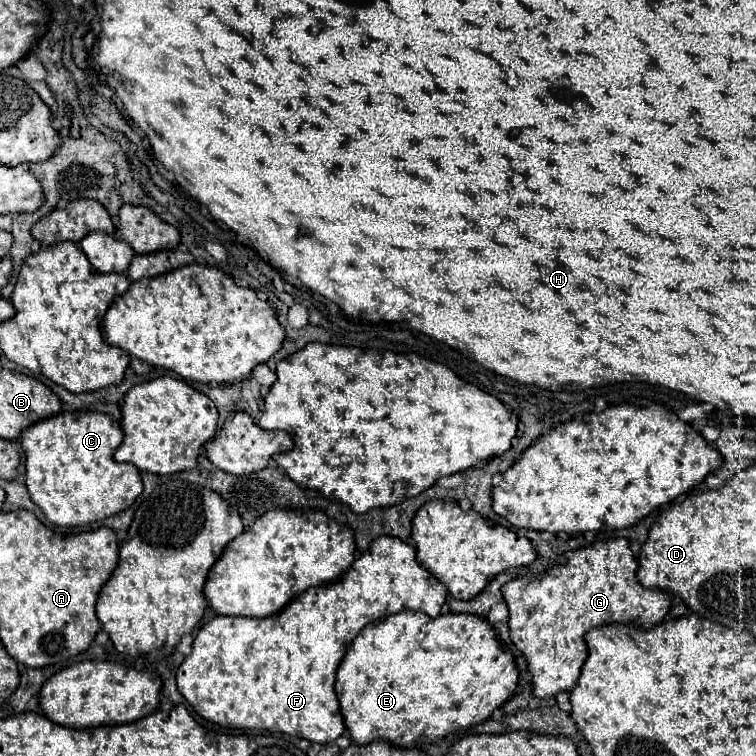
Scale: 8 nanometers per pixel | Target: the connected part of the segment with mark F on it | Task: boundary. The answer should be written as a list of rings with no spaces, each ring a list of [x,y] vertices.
[[[379,536],[339,580],[309,588],[279,614],[271,618],[215,616],[207,622],[195,636],[191,654],[177,670],[179,692],[199,716],[223,728],[283,732],[317,744],[335,742],[345,732],[333,688],[335,672],[357,634],[367,624],[401,610],[419,610],[435,618],[445,598],[447,588],[417,562],[413,546],[393,536]]]

